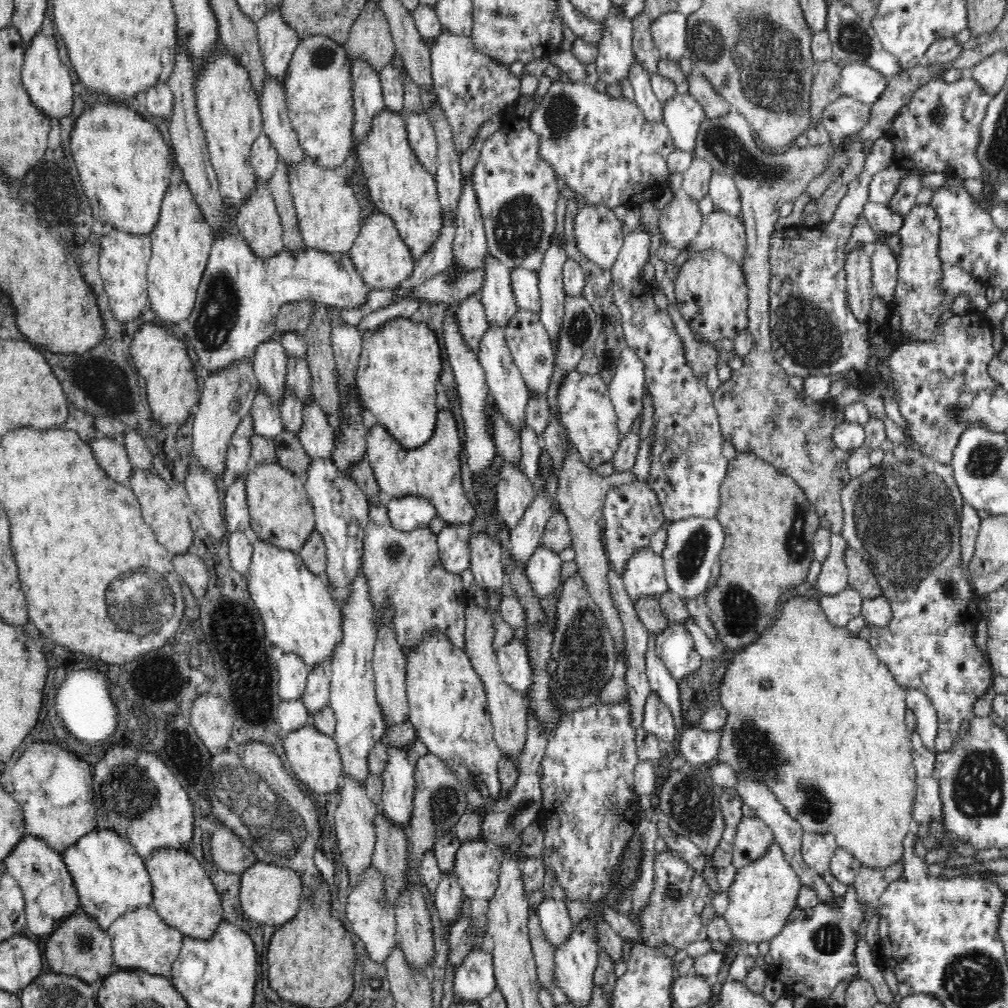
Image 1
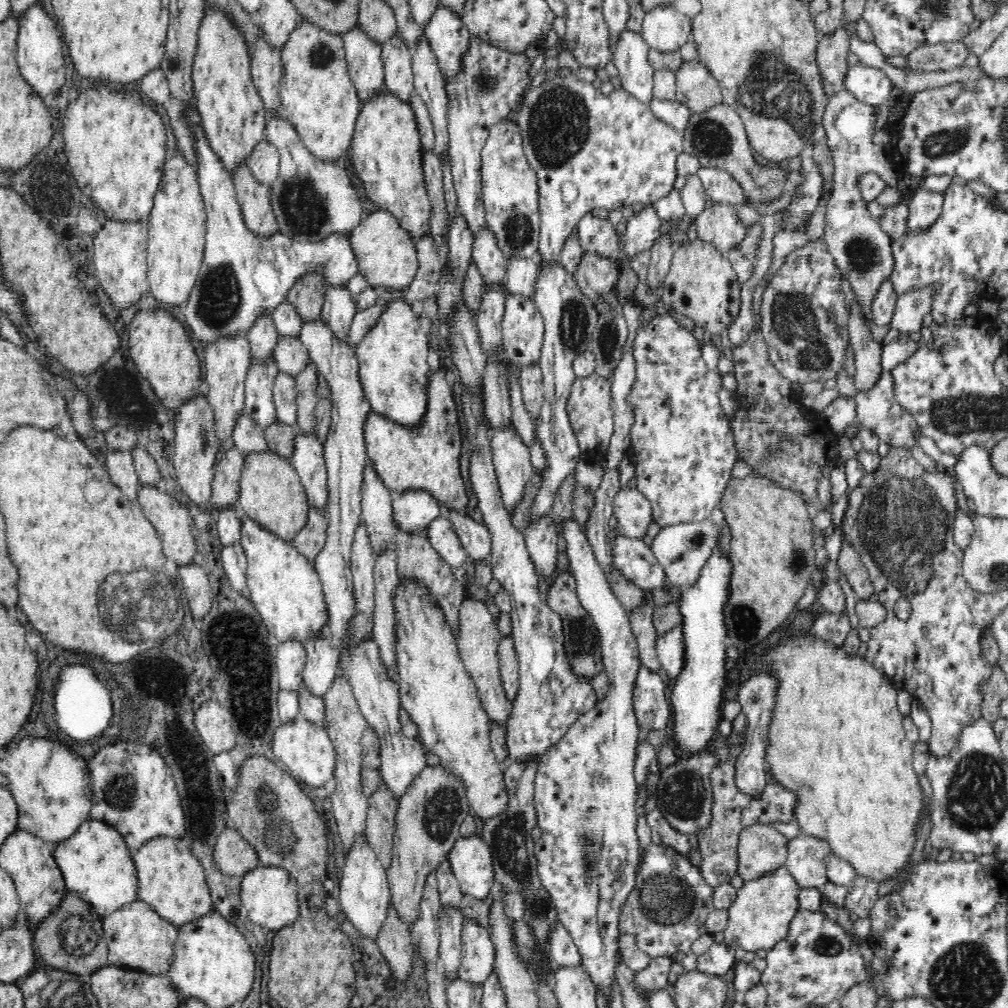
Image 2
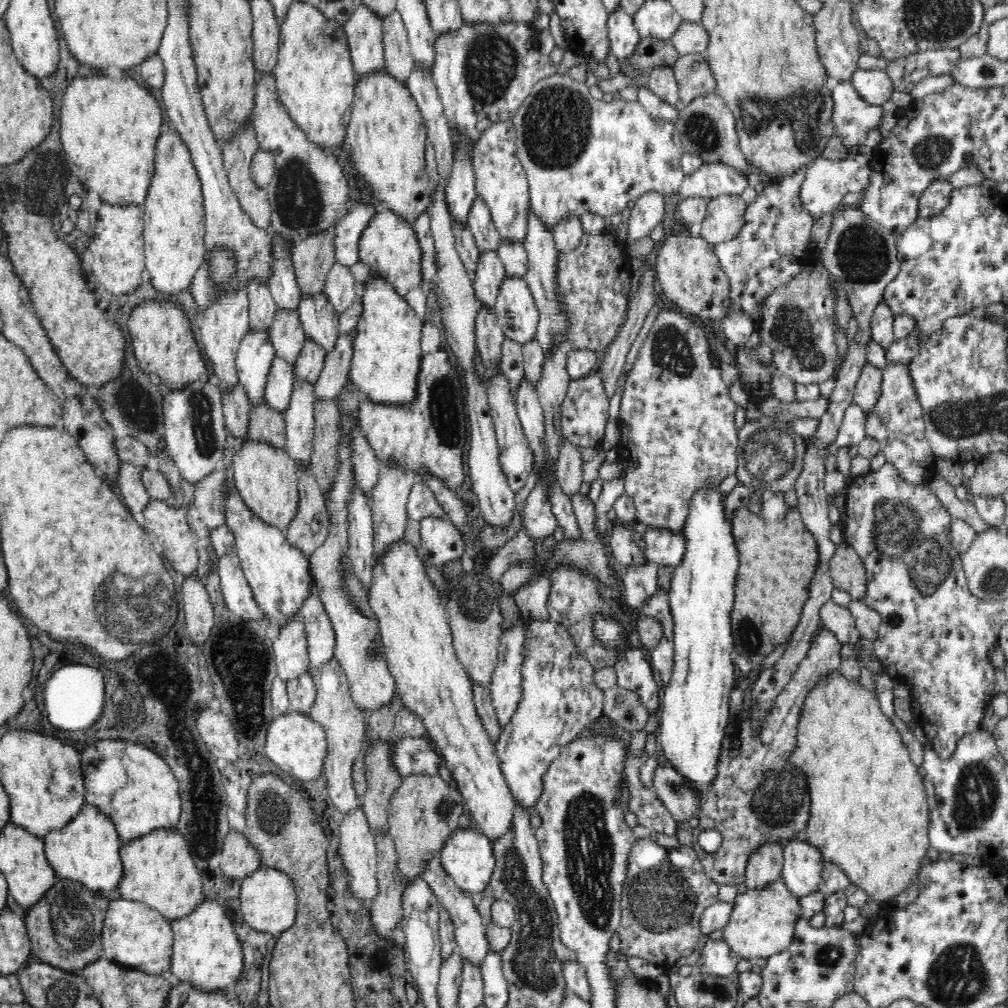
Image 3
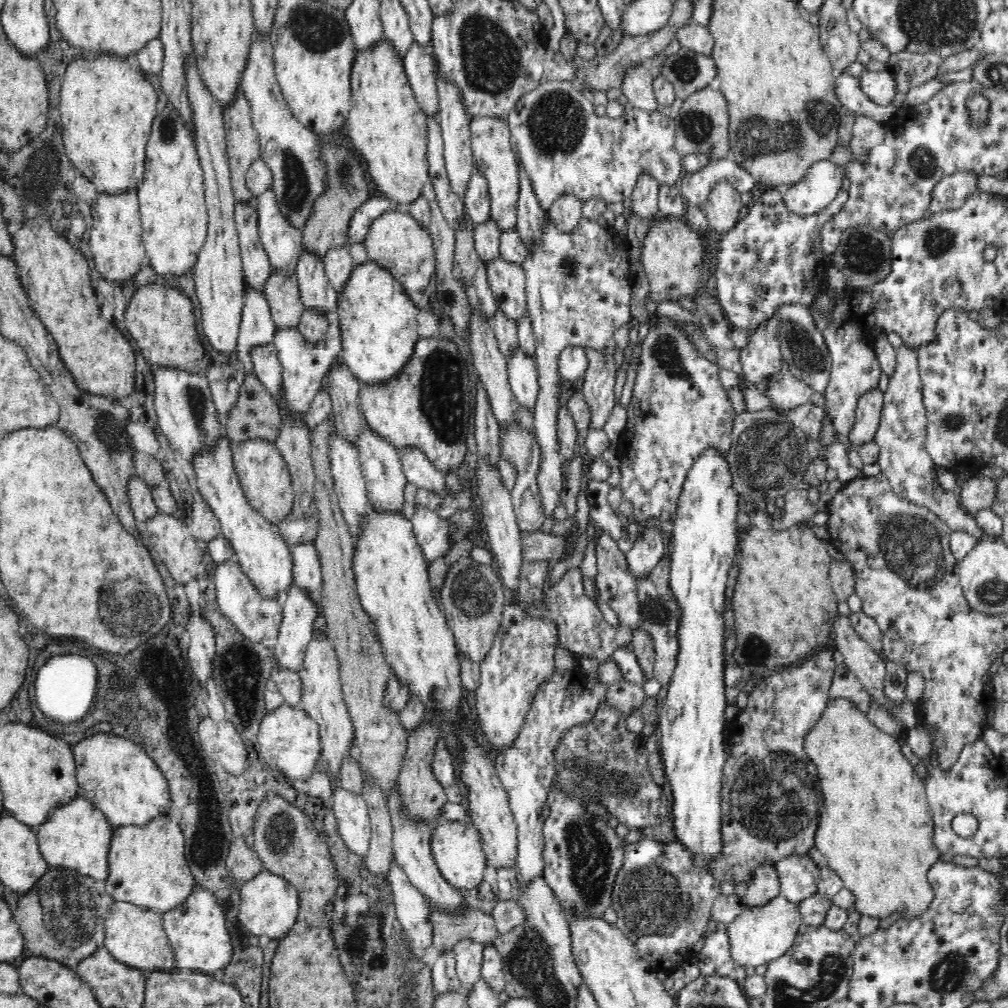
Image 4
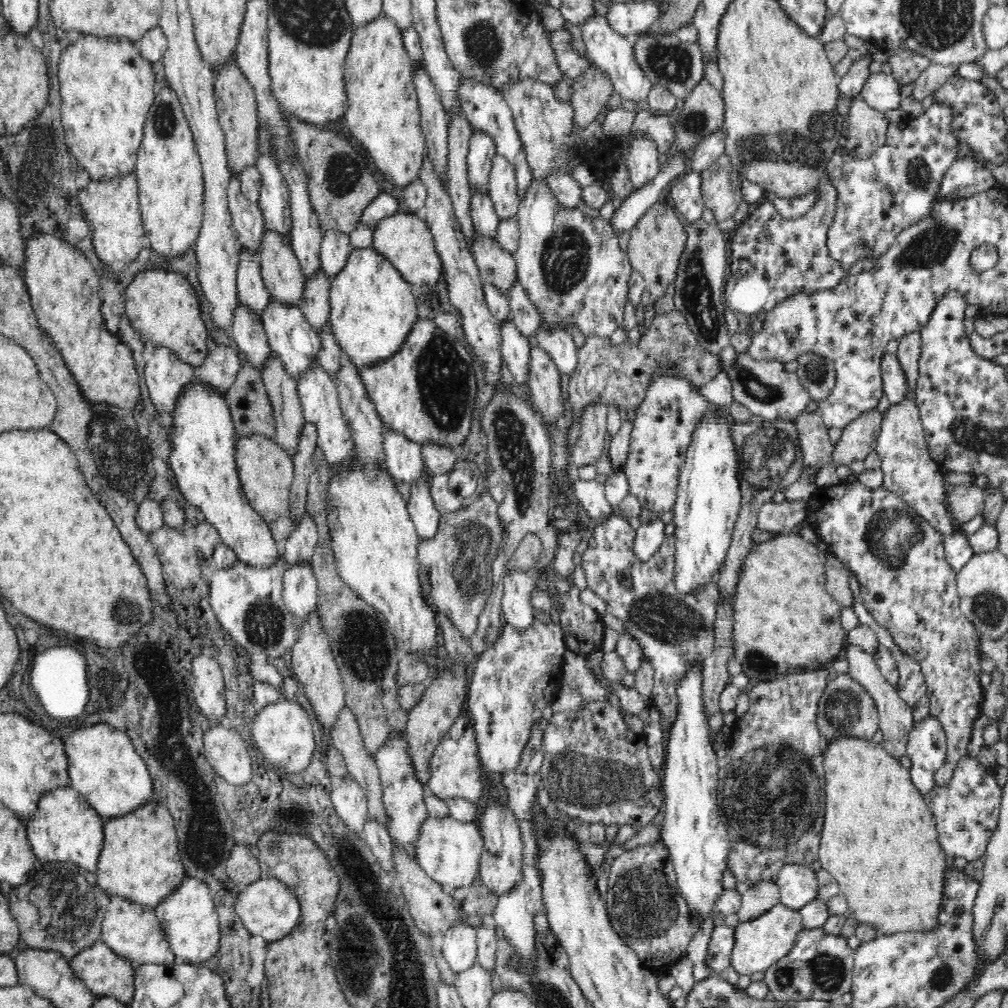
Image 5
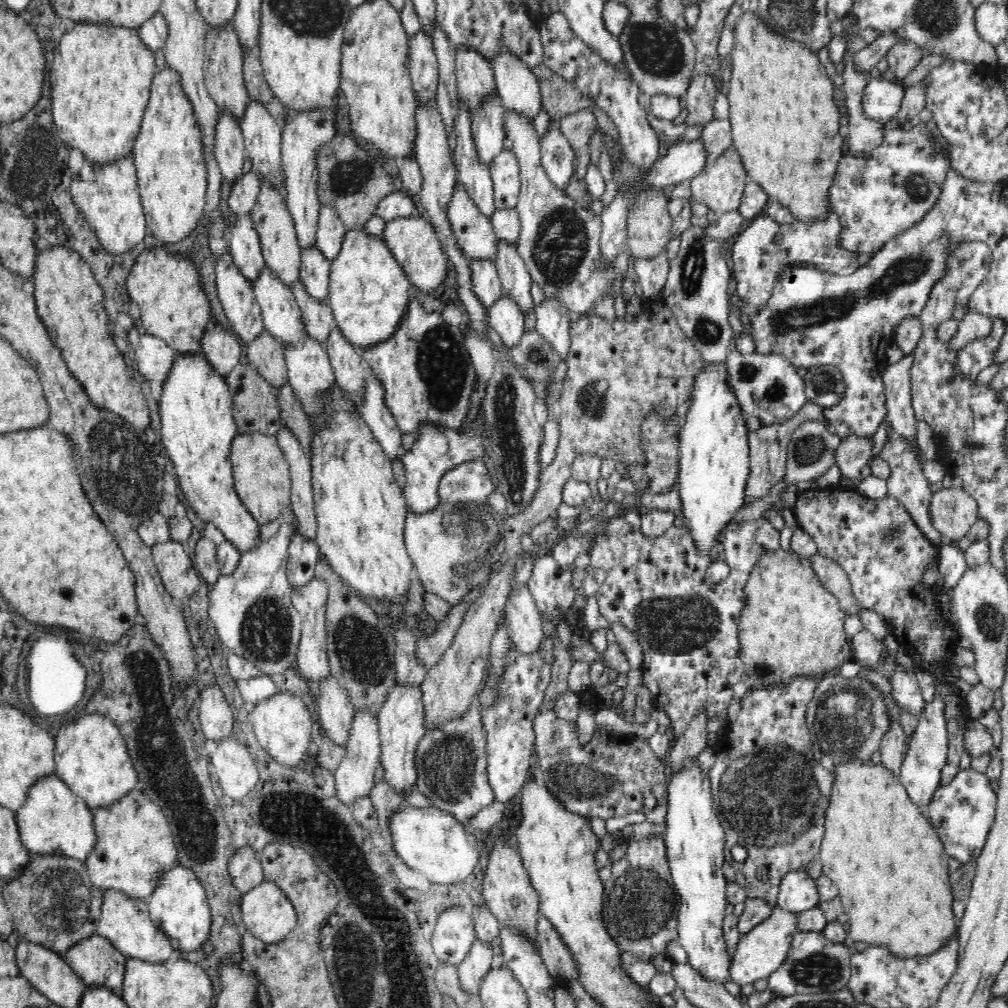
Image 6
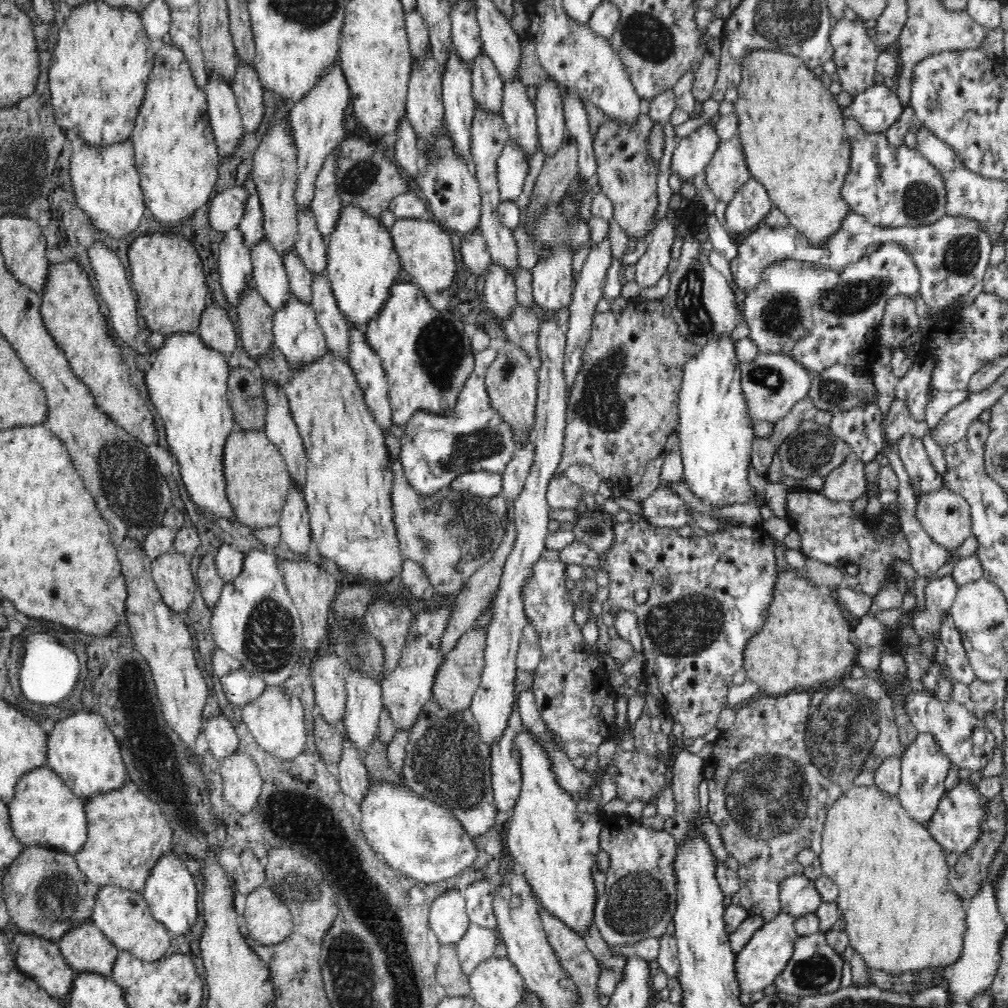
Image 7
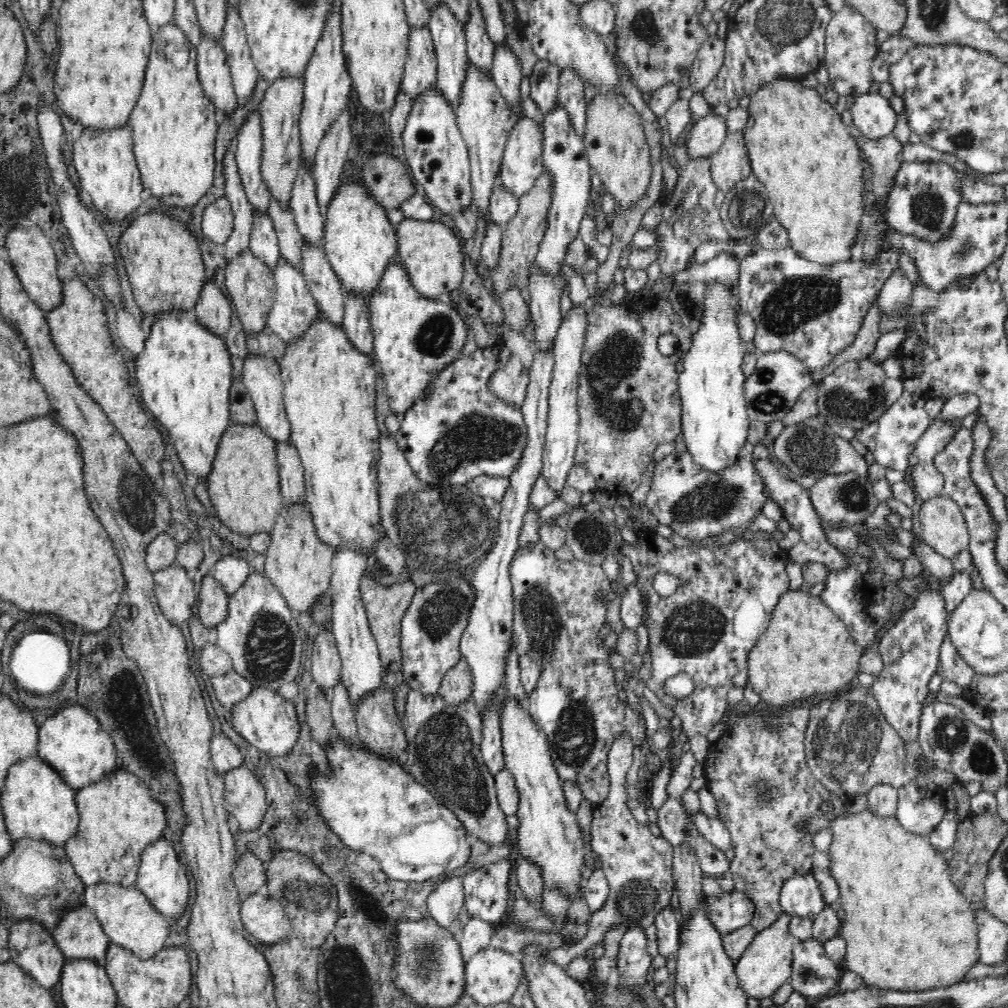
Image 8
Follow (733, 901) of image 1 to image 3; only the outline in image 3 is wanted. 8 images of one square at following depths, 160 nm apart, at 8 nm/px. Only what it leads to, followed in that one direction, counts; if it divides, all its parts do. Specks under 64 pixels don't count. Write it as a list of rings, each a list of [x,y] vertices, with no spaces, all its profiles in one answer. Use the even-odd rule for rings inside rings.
[[[782,880],[774,881],[763,889],[746,889],[742,894],[738,893],[733,904],[733,911],[728,924],[723,928],[723,938],[730,945],[732,952],[742,959],[754,962],[758,958],[770,958],[775,953],[782,952],[788,948],[795,933],[795,924],[798,919],[805,917],[799,898],[789,891]]]

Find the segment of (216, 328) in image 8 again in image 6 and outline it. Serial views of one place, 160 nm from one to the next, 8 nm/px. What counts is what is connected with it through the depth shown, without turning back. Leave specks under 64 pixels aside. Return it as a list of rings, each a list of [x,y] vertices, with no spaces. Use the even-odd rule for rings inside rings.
[[[213,317],[208,320],[205,334],[201,338],[201,352],[207,358],[207,362],[213,364],[215,370],[224,377],[239,363],[238,360],[240,360],[242,348],[240,348],[238,340],[237,335],[234,336],[234,334],[224,329]]]

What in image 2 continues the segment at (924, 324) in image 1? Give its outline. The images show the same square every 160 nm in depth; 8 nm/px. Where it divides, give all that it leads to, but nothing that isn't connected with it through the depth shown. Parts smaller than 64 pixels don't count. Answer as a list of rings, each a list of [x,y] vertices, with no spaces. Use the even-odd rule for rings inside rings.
[[[918,189],[909,202],[907,230],[912,234],[928,230],[940,216],[943,200],[943,193]]]

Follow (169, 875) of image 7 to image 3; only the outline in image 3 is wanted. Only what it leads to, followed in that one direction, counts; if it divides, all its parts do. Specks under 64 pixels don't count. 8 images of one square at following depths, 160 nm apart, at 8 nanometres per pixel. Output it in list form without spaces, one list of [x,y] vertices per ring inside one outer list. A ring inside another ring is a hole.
[[[207,896],[196,910],[188,915],[169,920],[173,932],[173,953],[169,977],[192,983],[200,991],[226,991],[241,974],[243,952],[230,913],[215,900]]]

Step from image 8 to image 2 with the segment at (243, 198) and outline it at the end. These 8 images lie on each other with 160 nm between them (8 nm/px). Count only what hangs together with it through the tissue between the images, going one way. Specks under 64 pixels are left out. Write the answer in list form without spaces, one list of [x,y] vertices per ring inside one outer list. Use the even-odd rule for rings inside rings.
[[[278,372],[272,390],[277,420],[288,426],[297,422],[297,390],[295,378],[285,372]]]

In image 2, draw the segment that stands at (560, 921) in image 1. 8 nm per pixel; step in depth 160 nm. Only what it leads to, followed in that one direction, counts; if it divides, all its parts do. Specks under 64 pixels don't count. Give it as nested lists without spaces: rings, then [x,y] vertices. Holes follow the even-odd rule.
[[[558,922],[549,934],[549,957],[557,966],[577,966],[582,964],[577,946],[568,930]]]

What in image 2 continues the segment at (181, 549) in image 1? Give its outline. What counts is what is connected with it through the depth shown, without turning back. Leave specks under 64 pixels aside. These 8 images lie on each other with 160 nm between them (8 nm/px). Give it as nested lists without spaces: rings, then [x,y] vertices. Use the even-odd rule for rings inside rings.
[[[141,485],[136,502],[142,507],[146,519],[156,529],[162,543],[162,552],[166,558],[170,558],[178,567],[192,563],[194,555],[197,553],[194,543],[196,538],[193,532],[192,507],[185,501],[173,498],[153,485]]]

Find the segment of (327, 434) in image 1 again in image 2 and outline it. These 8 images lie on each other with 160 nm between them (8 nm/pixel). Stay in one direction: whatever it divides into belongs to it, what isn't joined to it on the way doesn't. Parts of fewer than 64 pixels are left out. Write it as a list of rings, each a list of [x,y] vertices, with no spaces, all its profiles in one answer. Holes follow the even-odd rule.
[[[311,359],[295,378],[297,390],[297,422],[299,431],[314,433],[314,408],[318,403],[316,389],[318,388],[320,373],[315,362]]]

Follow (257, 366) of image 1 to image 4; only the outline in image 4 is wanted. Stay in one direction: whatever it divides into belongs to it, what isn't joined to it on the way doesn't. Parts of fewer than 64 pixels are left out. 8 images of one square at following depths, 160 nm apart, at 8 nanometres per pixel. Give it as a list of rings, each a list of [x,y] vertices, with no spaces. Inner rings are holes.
[[[251,203],[234,204],[234,223],[241,248],[242,268],[247,286],[263,290],[272,271],[269,257],[259,240],[258,215]]]

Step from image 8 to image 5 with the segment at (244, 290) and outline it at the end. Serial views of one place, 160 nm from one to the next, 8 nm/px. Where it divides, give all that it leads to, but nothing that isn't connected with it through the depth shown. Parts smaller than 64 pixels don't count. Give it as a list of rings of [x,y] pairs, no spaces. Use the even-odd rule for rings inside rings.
[[[270,350],[268,360],[259,370],[275,417],[274,440],[289,455],[293,455],[297,451],[299,438],[305,425],[296,379],[287,374],[282,360],[273,350]]]

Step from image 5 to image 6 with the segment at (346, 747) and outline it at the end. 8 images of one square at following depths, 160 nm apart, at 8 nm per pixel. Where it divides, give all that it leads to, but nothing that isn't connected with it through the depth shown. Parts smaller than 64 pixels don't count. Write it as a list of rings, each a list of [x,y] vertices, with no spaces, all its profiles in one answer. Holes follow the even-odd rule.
[[[331,674],[318,684],[317,696],[314,697],[322,731],[339,747],[346,747],[349,742],[350,724],[353,720],[354,706],[346,689]]]

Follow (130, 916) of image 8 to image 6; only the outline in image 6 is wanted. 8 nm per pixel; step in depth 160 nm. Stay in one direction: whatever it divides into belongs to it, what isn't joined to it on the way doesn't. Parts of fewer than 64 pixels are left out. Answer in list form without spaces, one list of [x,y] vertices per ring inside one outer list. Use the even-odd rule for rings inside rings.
[[[105,889],[102,899],[101,920],[98,922],[96,933],[107,938],[126,958],[156,964],[168,961],[173,950],[172,943],[168,935],[150,918],[149,908],[144,900],[111,889]]]

